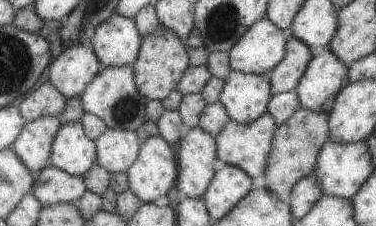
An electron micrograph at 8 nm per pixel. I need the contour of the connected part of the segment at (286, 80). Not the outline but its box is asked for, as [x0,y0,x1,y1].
[266,35,311,94]

